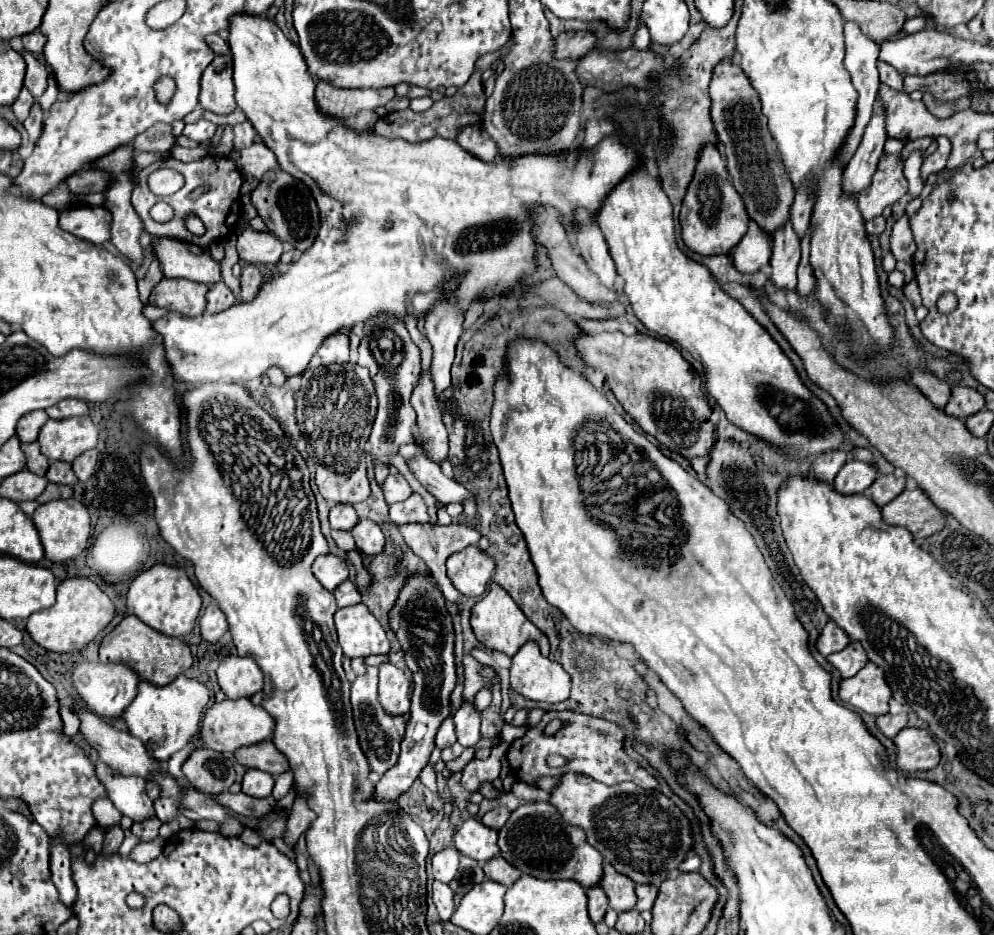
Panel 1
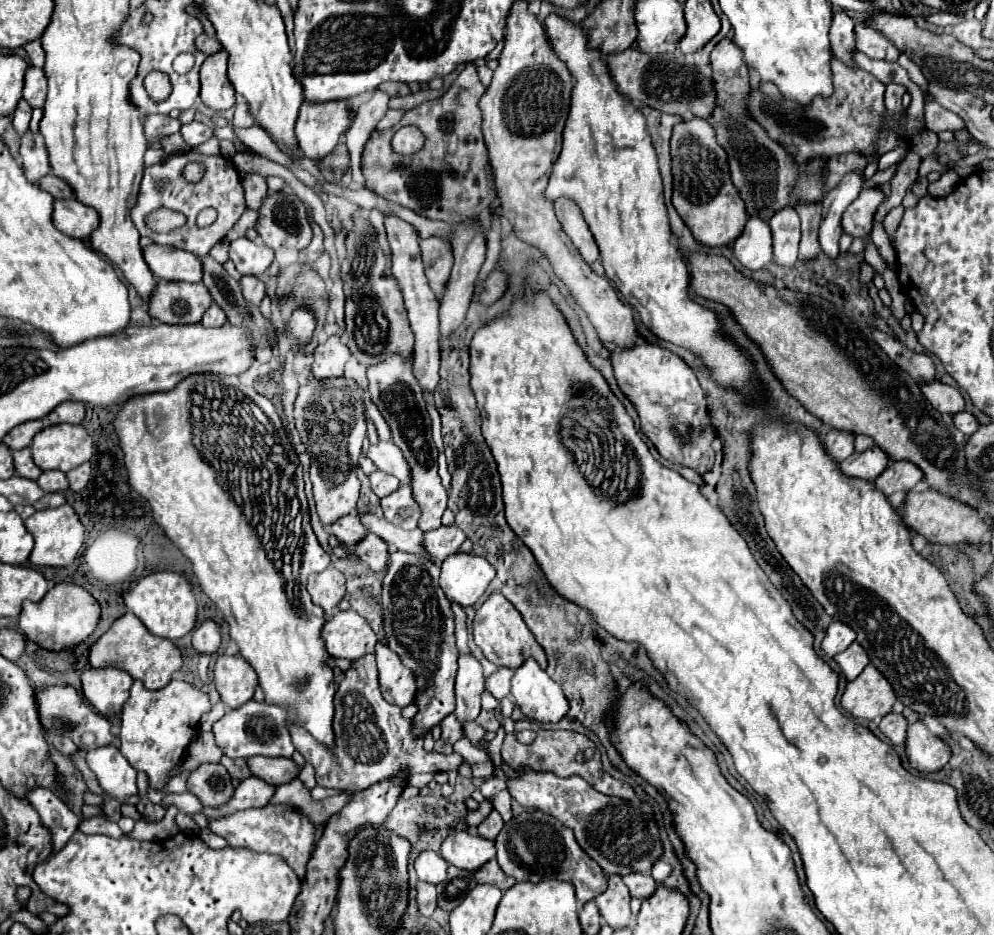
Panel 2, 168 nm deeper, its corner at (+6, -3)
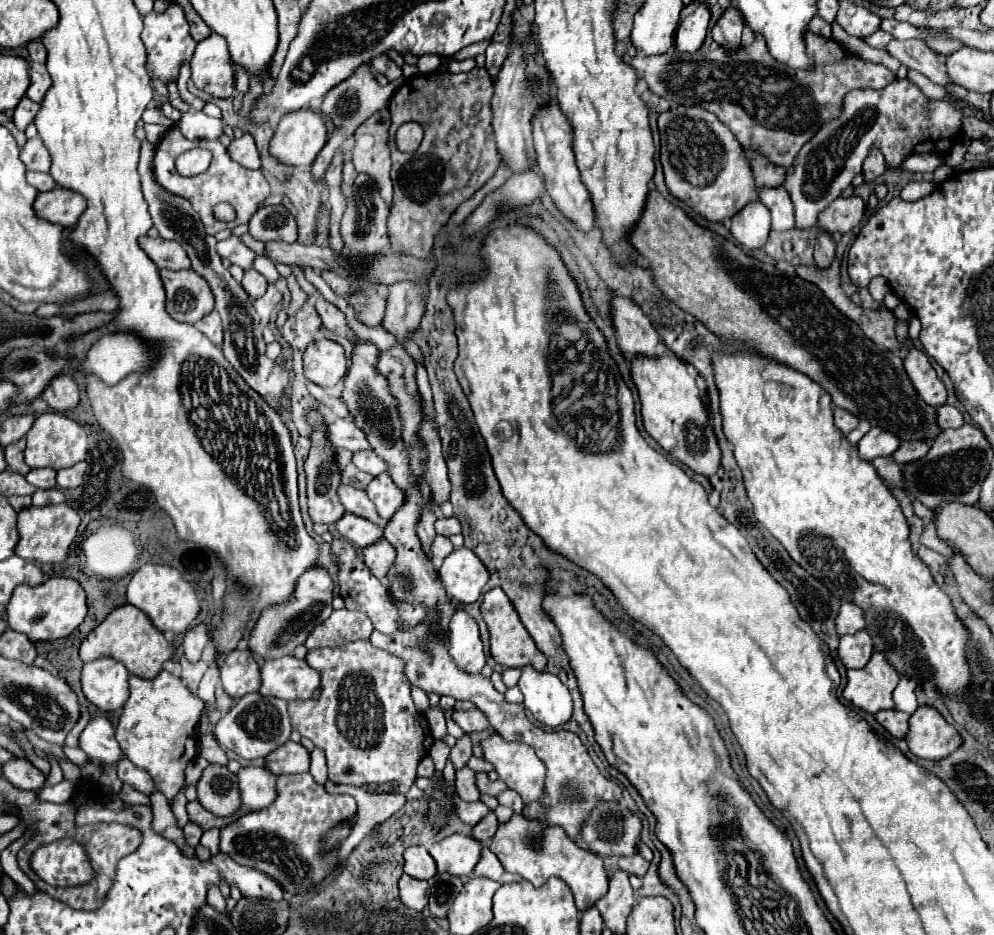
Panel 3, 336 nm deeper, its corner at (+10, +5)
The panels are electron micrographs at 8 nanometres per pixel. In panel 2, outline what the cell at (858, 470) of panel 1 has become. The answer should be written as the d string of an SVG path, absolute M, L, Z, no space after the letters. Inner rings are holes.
M870 447L864 453L854 453L840 463L840 469L850 477L860 477L866 481L874 481L888 465L888 455L880 447Z

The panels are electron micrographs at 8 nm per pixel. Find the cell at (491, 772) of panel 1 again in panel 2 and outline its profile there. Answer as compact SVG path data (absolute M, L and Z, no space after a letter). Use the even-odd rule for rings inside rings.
M364 655L362 659L352 661L352 667L344 671L344 679L340 681L336 695L334 695L334 751L326 751L322 743L318 743L308 731L302 731L302 727L292 727L292 743L294 747L304 755L306 761L310 761L316 769L316 781L322 787L332 787L348 793L364 791L370 785L392 779L392 777L410 777L414 773L438 773L438 771L450 771L458 769L462 763L462 757L458 753L442 755L436 751L424 749L424 735L414 733L412 721L402 717L402 709L398 705L388 703L382 697L380 683L378 683L378 669L374 655Z

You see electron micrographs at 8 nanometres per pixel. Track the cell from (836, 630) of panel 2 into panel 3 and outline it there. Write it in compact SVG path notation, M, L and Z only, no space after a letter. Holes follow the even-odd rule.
M844 603L840 607L838 617L836 617L836 633L838 633L838 637L842 637L846 633L856 633L860 629L864 629L862 611L858 611L858 607L854 607L854 603Z

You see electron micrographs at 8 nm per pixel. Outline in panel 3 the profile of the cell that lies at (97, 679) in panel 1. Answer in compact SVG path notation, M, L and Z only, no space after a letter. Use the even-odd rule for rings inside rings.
M102 657L82 667L82 693L102 711L116 711L128 699L128 671L122 663Z

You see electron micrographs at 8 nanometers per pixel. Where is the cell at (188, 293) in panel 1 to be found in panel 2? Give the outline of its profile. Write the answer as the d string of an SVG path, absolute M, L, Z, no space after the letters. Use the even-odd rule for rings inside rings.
M158 281L148 313L152 319L168 325L198 323L210 307L212 297L202 283L184 281Z

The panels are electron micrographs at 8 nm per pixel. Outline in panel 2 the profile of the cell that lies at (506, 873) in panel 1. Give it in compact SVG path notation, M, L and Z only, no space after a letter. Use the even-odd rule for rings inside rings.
M492 859L490 863L486 863L486 867L480 867L476 873L474 873L474 879L476 883L490 883L490 885L496 885L500 887L502 891L510 889L516 881L512 877L506 877L504 871L498 867L496 859Z

